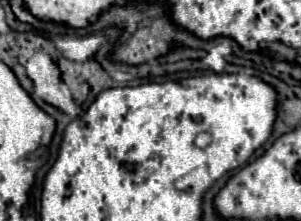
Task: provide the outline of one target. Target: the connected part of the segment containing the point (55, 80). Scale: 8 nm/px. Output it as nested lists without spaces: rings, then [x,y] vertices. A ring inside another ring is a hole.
[[[36,52],[28,64],[26,74],[32,80],[32,94],[44,100],[46,104],[66,112],[68,116],[78,116],[80,108],[72,100],[72,92],[62,80],[62,72],[52,56]]]

